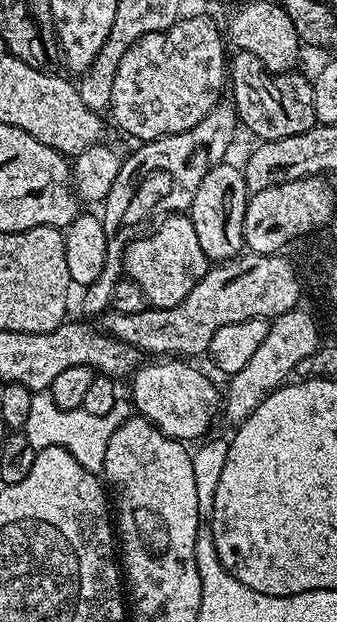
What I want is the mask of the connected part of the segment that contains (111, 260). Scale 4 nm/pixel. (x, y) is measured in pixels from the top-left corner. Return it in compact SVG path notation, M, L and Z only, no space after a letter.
M221 99L199 123L185 133L143 142L136 147L140 149L134 150L129 157L125 156L121 160L118 179L114 179L114 187L110 187L106 199L102 202L102 220L108 236L106 267L102 275L94 279L94 283L83 286L81 292L84 294L80 297L80 309L85 313L85 318L99 318L111 306L114 287L121 281L124 273L124 251L138 237L135 229L148 224L151 226L157 219L191 210L194 195L198 195L198 183L202 183L206 171L227 158L224 156L236 137L236 129L238 130L236 104L230 99Z

